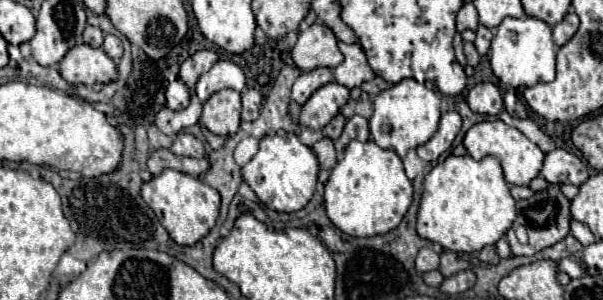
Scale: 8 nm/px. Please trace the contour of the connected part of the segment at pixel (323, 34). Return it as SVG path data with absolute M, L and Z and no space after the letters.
M313 23L307 31L299 33L299 39L291 49L291 57L301 71L317 67L335 69L343 61L343 55L337 49L337 37L321 23Z

